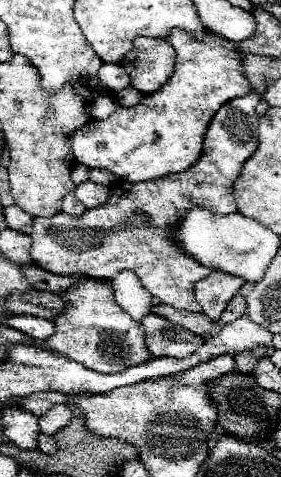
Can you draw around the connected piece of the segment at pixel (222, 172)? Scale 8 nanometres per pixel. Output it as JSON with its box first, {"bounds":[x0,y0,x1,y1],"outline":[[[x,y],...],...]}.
{"bounds":[31,93,257,311],"outline":[[[247,93],[243,97],[235,97],[227,101],[211,119],[207,135],[205,135],[205,145],[203,145],[203,155],[199,161],[189,167],[183,173],[171,173],[161,179],[151,179],[143,183],[119,183],[111,191],[111,199],[97,209],[87,209],[79,217],[71,217],[65,213],[55,213],[51,217],[35,217],[33,219],[33,245],[31,245],[31,257],[33,261],[41,267],[47,269],[49,273],[55,275],[83,275],[83,277],[93,277],[93,279],[113,279],[119,271],[129,269],[135,271],[141,279],[141,283],[147,287],[147,291],[157,297],[161,303],[171,305],[175,309],[187,309],[187,311],[201,311],[199,303],[195,301],[195,283],[201,281],[211,273],[211,269],[201,267],[195,259],[189,255],[183,255],[179,247],[171,243],[171,229],[173,225],[183,217],[187,207],[193,205],[203,205],[215,213],[235,213],[237,203],[233,197],[233,183],[243,171],[243,163],[255,153],[257,149],[257,93]]]}

